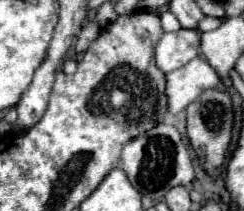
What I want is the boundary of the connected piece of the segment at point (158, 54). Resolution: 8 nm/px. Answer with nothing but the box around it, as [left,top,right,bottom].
[155,30,199,72]

